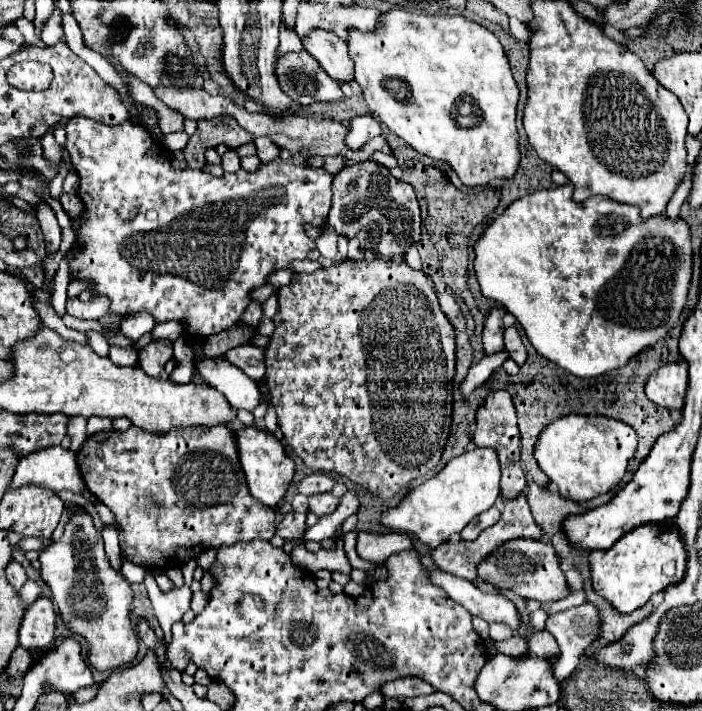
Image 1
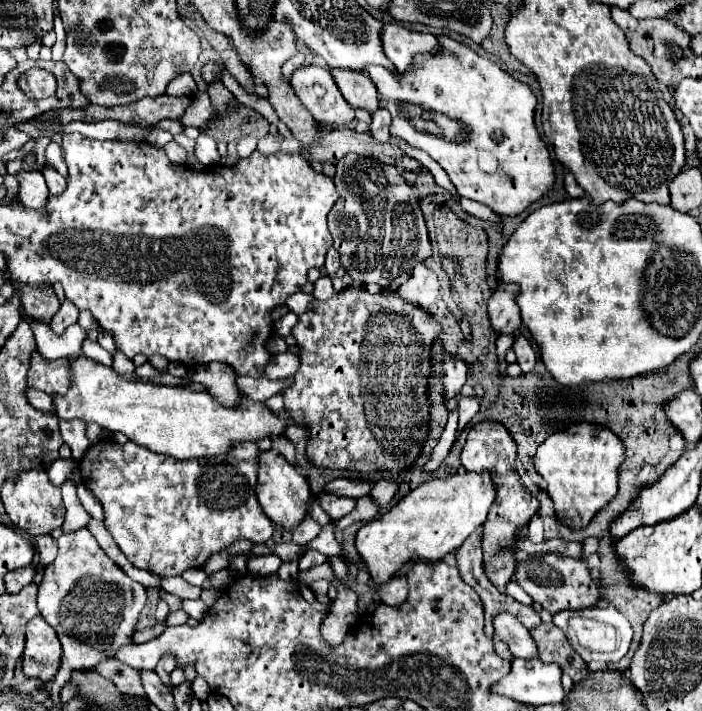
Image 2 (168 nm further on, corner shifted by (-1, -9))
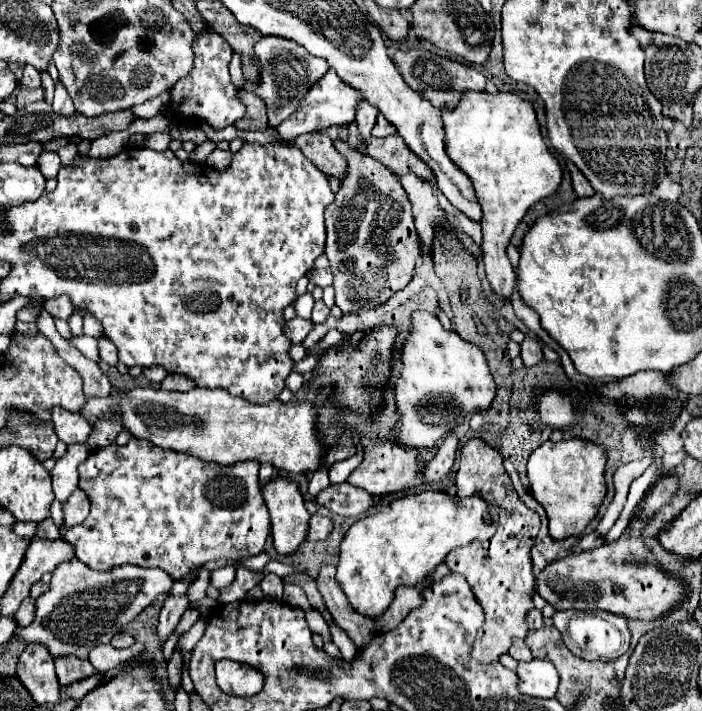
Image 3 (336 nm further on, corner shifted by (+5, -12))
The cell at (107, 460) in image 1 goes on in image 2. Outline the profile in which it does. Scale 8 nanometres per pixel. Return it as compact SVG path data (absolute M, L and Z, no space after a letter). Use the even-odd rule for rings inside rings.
M105 439L87 449L85 457L79 461L79 473L85 487L99 499L103 507L105 529L115 539L125 557L137 569L145 569L161 577L175 577L187 569L203 567L213 553L229 547L241 537L255 543L265 543L273 535L273 521L263 513L255 497L259 465L257 457L259 449L255 443L239 443L229 451L229 455L175 461L173 457L151 453L133 441L121 445L113 439Z

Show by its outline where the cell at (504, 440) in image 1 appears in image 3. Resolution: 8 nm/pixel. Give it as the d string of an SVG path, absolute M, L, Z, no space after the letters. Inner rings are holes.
M471 438L463 444L455 484L461 498L477 494L499 510L499 528L491 540L471 542L469 546L455 548L445 558L451 572L461 572L469 580L479 604L485 610L485 626L473 644L473 658L489 662L505 654L513 638L525 638L527 634L525 614L533 608L531 594L535 592L531 546L535 544L535 536L539 532L539 514L521 502L509 474L503 468L501 452L481 438Z

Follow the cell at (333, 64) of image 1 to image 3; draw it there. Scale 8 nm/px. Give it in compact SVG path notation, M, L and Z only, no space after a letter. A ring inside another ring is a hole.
M361 100L357 104L355 122L357 122L357 128L359 128L359 132L361 132L363 138L367 138L371 134L371 128L375 126L375 120L377 120L377 108L373 108L365 100Z

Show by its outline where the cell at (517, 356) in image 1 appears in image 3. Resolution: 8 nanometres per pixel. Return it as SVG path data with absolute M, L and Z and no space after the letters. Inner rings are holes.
M525 338L521 342L521 360L523 360L523 366L531 368L537 362L541 362L541 358L543 358L543 352L541 352L539 342L535 338Z

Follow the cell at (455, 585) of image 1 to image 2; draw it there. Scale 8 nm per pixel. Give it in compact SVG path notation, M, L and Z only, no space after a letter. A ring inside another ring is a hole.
M497 613L495 615L495 633L501 641L505 641L515 657L523 659L535 659L537 657L537 645L529 635L529 629L523 627L517 617L509 613Z

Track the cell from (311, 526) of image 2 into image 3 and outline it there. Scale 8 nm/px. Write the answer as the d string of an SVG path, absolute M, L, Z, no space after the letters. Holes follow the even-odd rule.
M313 514L309 520L309 530L307 530L307 542L317 542L325 540L333 530L333 520L325 514Z

